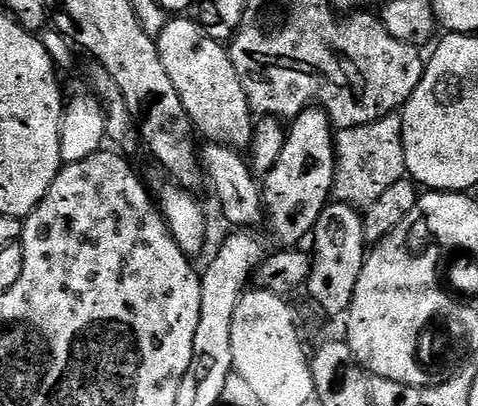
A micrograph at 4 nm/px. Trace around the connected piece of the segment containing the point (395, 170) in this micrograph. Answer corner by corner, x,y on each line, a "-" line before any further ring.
397,114
375,120
371,124
342,130
336,135
337,171
332,197
338,202
364,208
370,206
395,180
406,177
405,153
401,139
401,120

